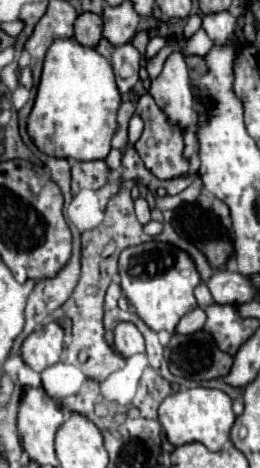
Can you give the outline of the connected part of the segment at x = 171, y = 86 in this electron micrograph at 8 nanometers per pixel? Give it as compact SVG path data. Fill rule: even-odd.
M174 51L166 59L162 73L152 81L148 93L154 97L158 107L162 107L174 127L184 131L196 125L196 109L188 81L188 65L180 51Z

